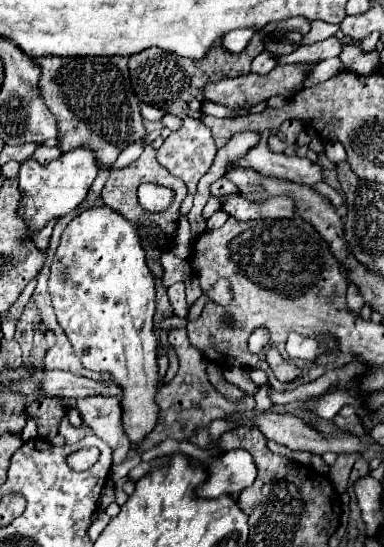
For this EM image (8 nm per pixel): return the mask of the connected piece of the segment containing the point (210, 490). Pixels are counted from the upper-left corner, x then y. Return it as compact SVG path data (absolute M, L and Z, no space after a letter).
M229 450L221 458L217 458L215 462L211 462L207 466L207 480L201 486L197 486L195 494L201 496L201 498L219 498L223 494L239 496L241 490L245 490L247 486L251 486L251 482L255 480L255 476L257 476L257 468L253 464L251 456L247 454L247 450Z

